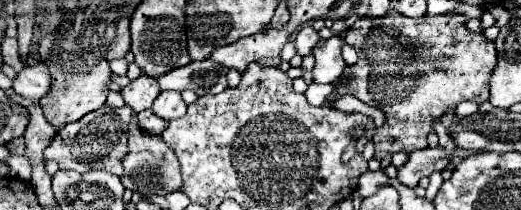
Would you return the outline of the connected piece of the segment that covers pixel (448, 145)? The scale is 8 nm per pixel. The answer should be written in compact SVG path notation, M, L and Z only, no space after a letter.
M437 121L434 124L434 130L439 138L439 145L447 151L447 153L453 153L456 149L455 144L449 134L447 133L447 129L443 126L441 121Z

